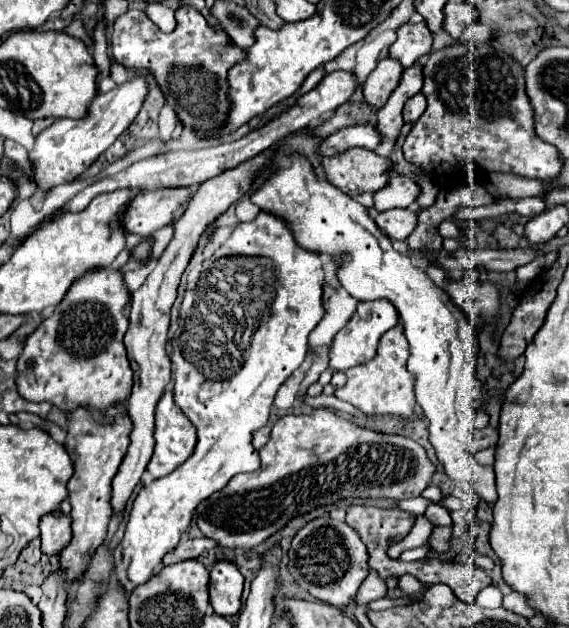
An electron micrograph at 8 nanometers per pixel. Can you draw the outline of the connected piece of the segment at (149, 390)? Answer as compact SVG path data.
M270 150L258 154L256 158L238 164L232 170L222 172L220 176L214 176L214 180L206 180L200 190L192 196L192 200L186 204L186 210L178 222L174 222L174 236L162 256L156 260L150 276L146 282L132 292L132 308L130 308L130 326L124 336L124 344L128 350L128 356L132 356L134 370L136 370L136 388L132 388L132 396L128 400L128 414L132 420L132 434L130 434L130 446L128 452L120 464L118 474L112 482L112 508L114 512L120 512L130 498L134 486L140 482L142 472L146 470L146 464L150 462L152 450L154 450L154 410L164 394L166 386L170 384L170 358L166 354L166 342L168 342L168 326L170 326L170 308L176 300L176 288L180 284L180 276L200 240L200 234L206 230L208 224L212 224L222 212L228 210L230 204L234 204L242 194L250 190L250 184L254 176L270 164Z

